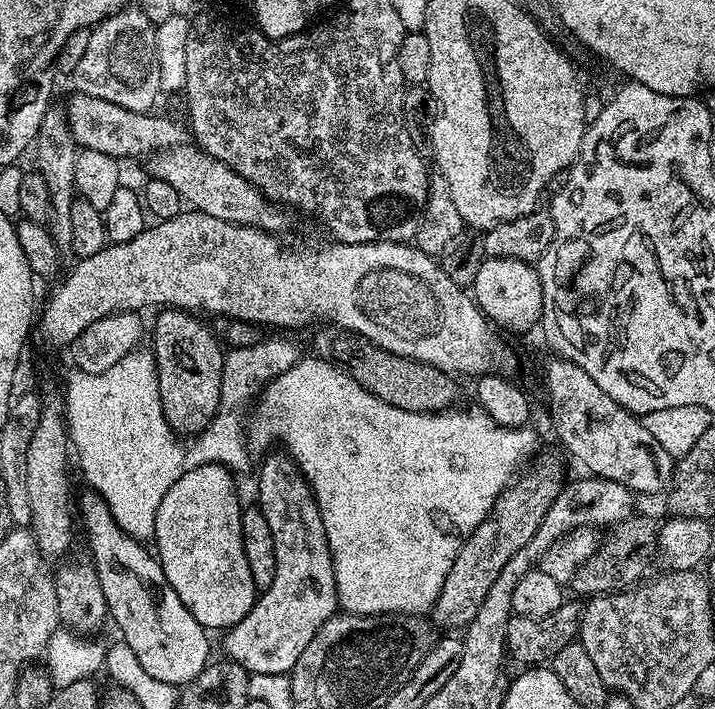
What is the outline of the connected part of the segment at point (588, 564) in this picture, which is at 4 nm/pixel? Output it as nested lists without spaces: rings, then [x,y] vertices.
[[[634,514],[629,520],[615,525],[607,534],[608,541],[601,543],[596,553],[590,557],[574,574],[570,588],[583,598],[615,594],[629,586],[636,586],[645,579],[644,567],[648,564],[652,552],[658,548],[658,524],[648,516]]]

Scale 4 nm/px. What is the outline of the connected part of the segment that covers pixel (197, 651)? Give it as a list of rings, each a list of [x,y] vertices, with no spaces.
[[[99,492],[89,493],[91,496],[79,493],[78,516],[84,519],[90,559],[96,565],[111,623],[120,627],[119,635],[134,650],[146,674],[177,686],[190,683],[210,663],[209,633],[184,608],[182,598],[174,594],[174,586],[166,582],[155,555],[144,552],[145,545],[118,526]]]

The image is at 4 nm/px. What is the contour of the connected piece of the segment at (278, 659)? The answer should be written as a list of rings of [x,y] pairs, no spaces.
[[[272,450],[260,464],[260,481],[256,484],[256,492],[260,495],[258,507],[266,514],[266,523],[270,525],[270,534],[274,537],[274,582],[257,595],[256,604],[234,627],[227,629],[224,636],[223,655],[229,660],[238,662],[249,674],[288,674],[294,662],[310,646],[310,638],[318,634],[318,630],[327,620],[337,615],[338,603],[335,582],[335,563],[332,550],[327,542],[326,527],[323,526],[319,503],[312,495],[312,487],[304,477],[295,460],[287,451]]]

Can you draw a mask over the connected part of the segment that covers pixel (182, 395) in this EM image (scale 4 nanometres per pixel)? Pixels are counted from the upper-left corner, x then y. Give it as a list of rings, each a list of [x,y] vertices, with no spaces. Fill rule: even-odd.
[[[169,307],[160,314],[152,328],[150,345],[152,357],[156,360],[160,405],[171,429],[180,434],[195,434],[208,425],[220,405],[226,352],[217,333],[213,329],[212,333],[199,320],[199,315]]]

